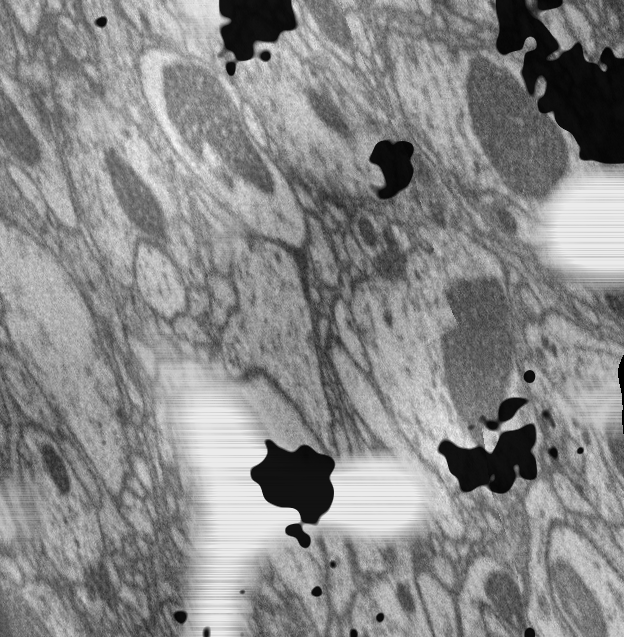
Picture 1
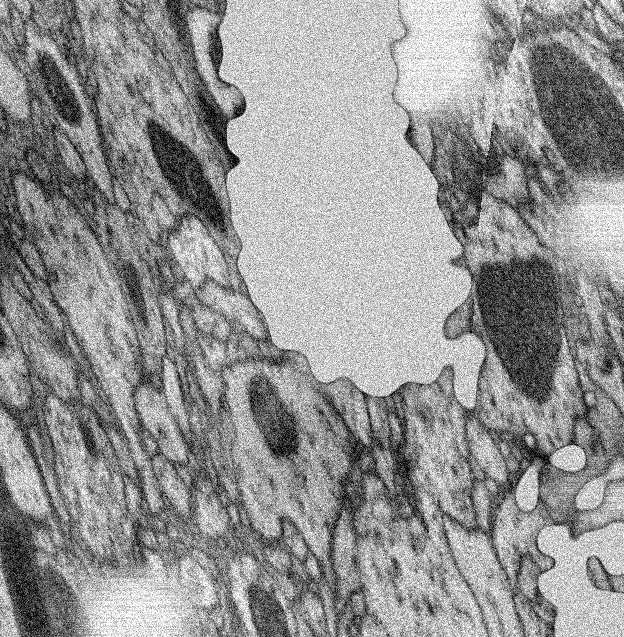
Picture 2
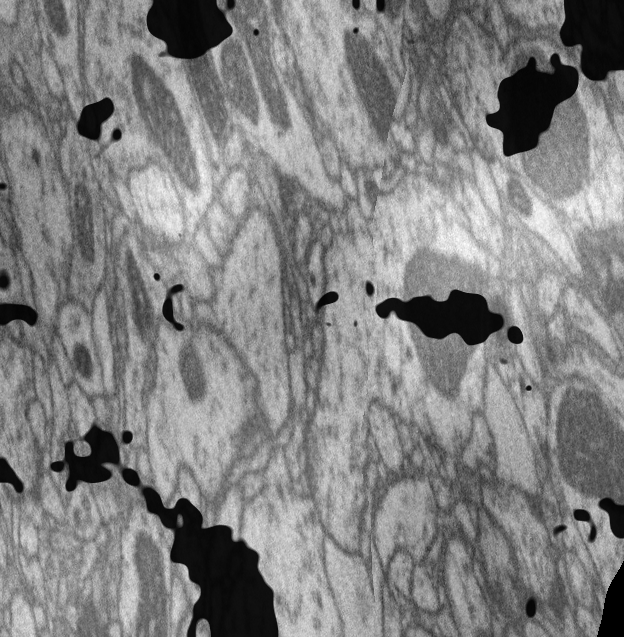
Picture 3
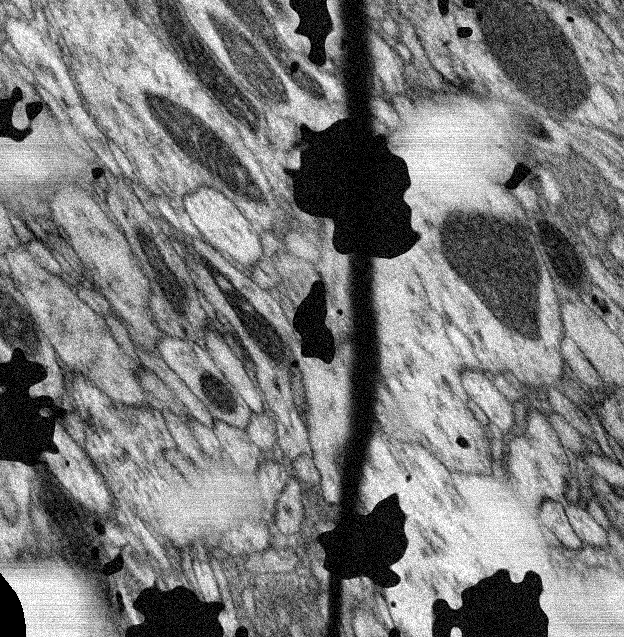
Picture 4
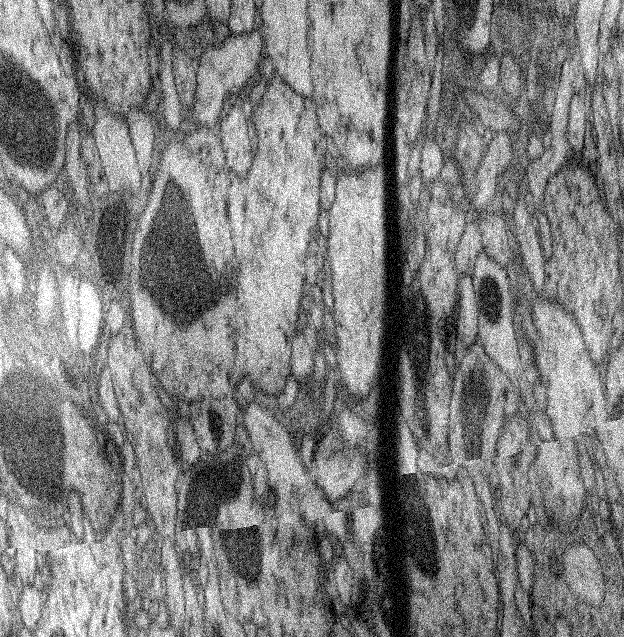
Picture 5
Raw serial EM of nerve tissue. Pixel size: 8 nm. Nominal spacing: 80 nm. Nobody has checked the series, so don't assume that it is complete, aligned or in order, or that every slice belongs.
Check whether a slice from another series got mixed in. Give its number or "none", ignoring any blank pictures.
none

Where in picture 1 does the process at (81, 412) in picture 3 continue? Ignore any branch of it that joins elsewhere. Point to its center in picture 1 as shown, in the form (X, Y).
(134, 510)

